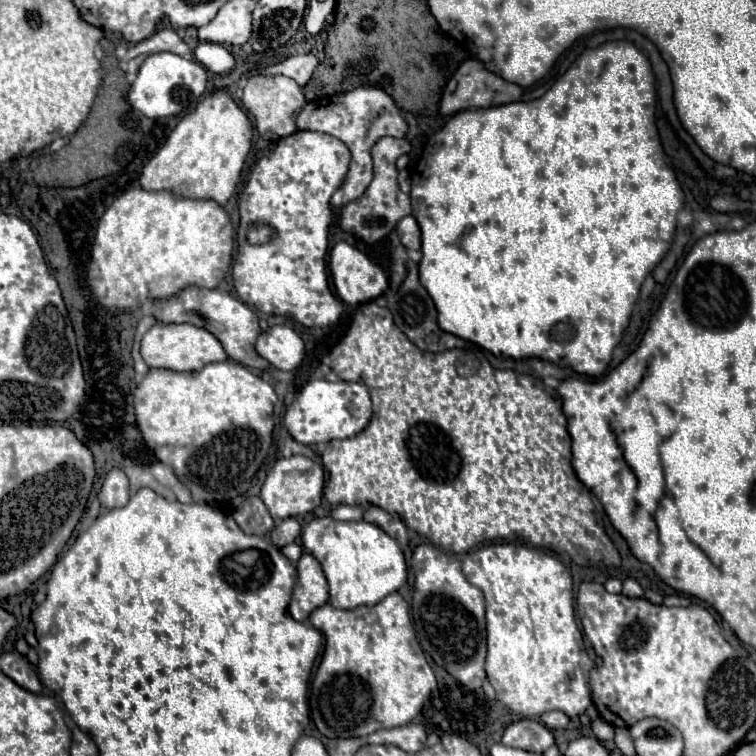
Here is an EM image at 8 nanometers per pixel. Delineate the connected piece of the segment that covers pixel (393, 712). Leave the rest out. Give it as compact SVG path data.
M398 592L386 596L374 606L358 606L352 610L342 610L324 604L310 614L310 622L316 630L326 636L324 656L310 690L310 714L316 728L326 738L366 736L382 728L404 726L422 710L424 700L430 696L432 682L436 678L416 640L408 604Z

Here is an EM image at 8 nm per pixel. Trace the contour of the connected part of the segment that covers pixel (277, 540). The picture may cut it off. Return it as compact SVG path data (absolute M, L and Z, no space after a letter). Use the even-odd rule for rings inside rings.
M286 518L282 522L278 522L272 530L272 542L282 548L286 544L292 544L296 540L296 536L300 534L300 524L296 518Z

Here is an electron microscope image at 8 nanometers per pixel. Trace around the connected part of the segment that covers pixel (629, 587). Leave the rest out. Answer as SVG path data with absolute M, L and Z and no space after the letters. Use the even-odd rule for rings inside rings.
M626 580L624 588L622 588L622 594L626 594L628 598L642 598L644 590L640 588L640 584L636 580Z

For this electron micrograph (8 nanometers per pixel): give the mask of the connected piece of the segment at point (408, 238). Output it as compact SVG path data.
M406 216L396 226L398 238L406 250L420 250L420 226L412 216Z

